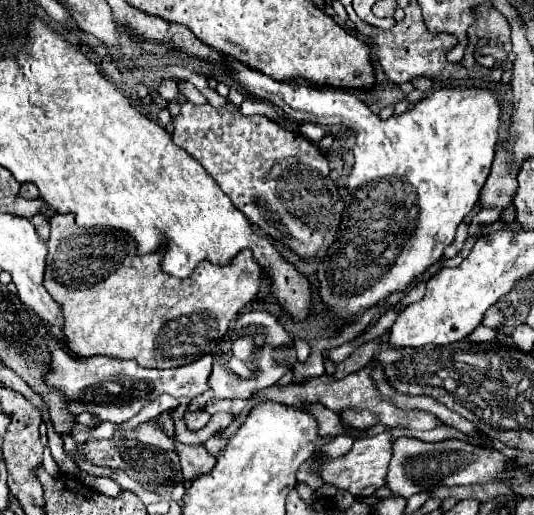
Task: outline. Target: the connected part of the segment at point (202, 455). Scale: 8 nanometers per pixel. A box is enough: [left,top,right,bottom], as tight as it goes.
[177,442,215,482]

